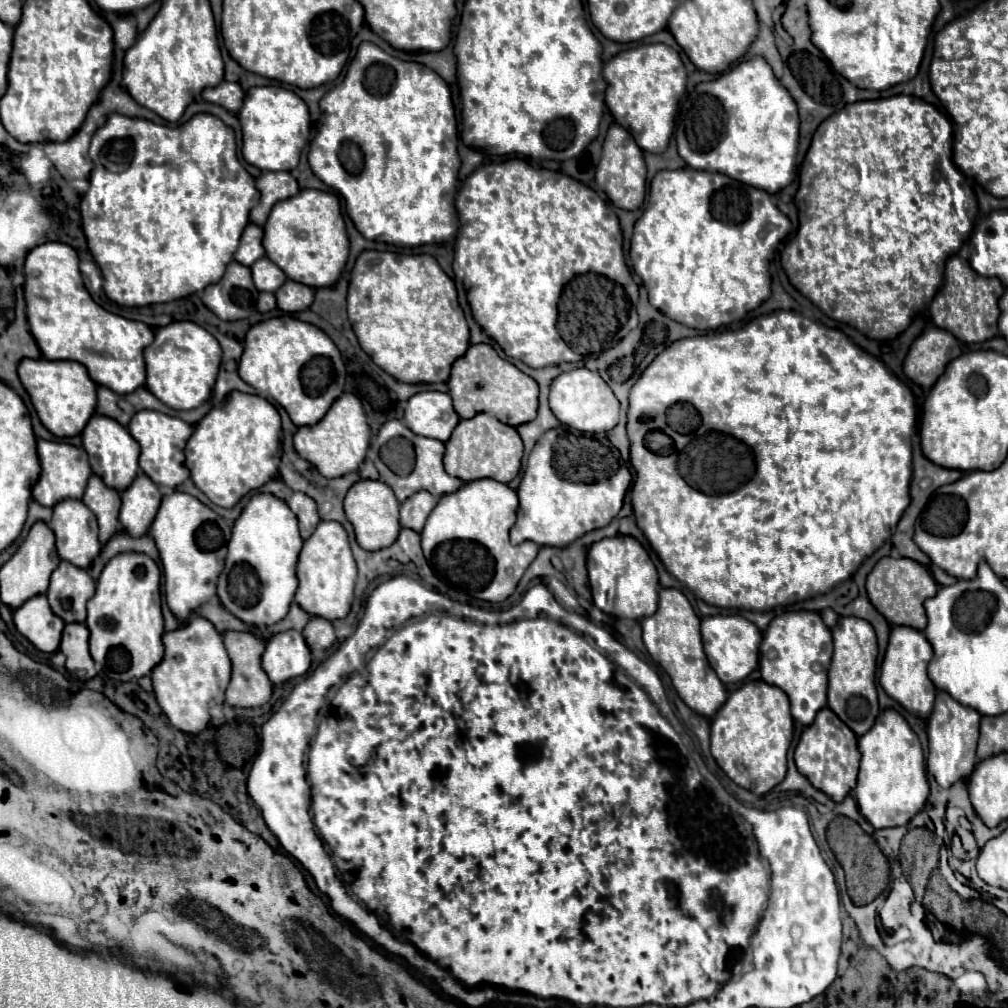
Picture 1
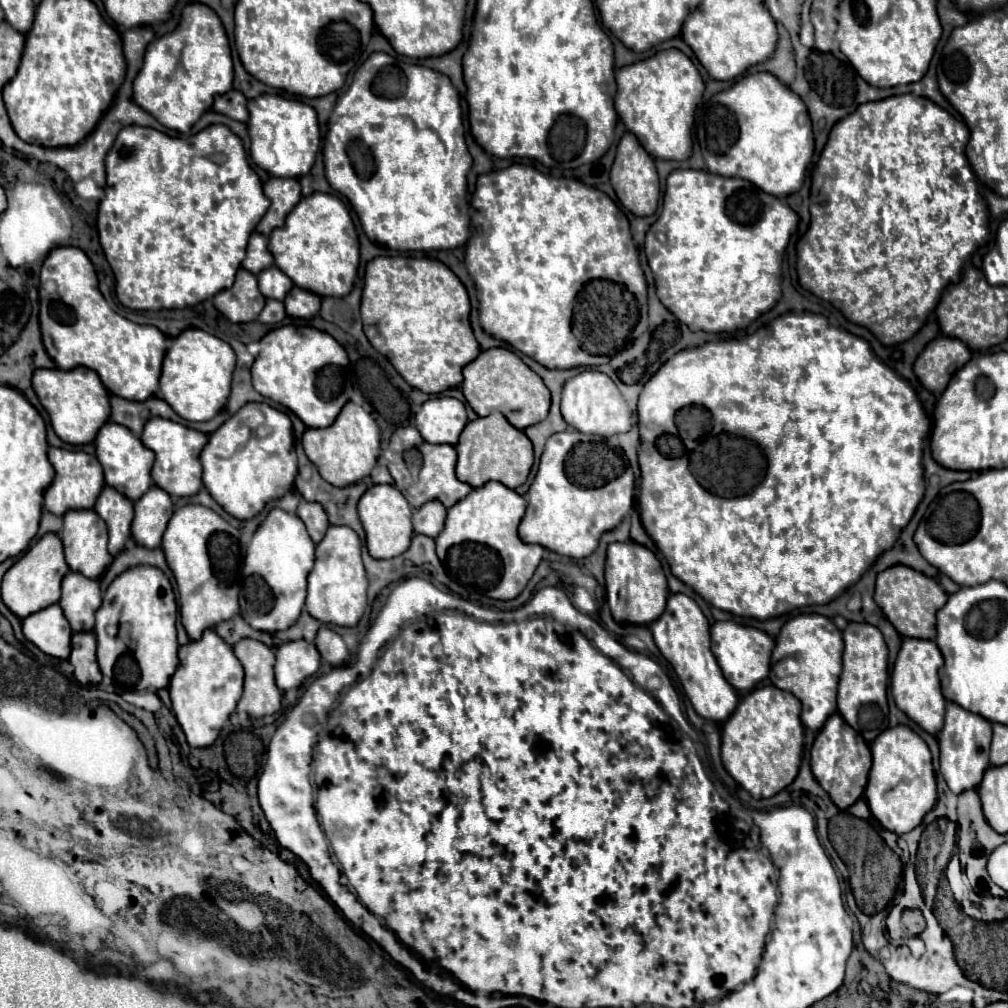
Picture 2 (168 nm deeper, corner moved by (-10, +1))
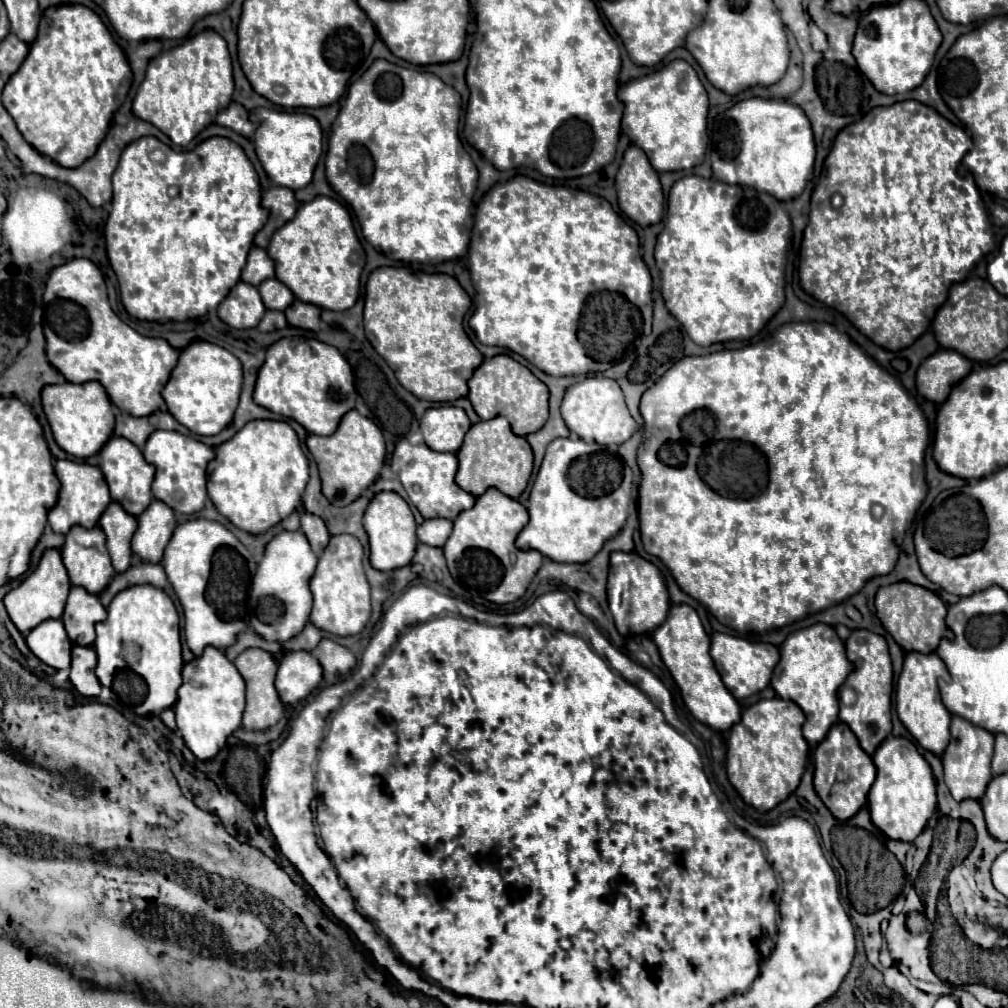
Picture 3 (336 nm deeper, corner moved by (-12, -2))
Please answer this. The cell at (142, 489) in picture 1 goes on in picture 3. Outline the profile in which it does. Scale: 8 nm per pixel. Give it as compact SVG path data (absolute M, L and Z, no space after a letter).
M153 501L143 515L137 517L137 531L131 543L133 553L147 563L159 563L163 559L163 551L177 527L173 509L163 501Z

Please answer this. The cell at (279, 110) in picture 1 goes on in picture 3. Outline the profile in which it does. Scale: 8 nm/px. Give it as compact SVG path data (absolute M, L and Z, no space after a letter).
M253 109L251 111L251 121L255 123L255 153L267 171L267 175L291 189L303 189L313 178L313 169L315 169L319 157L323 153L322 149L322 130L319 121L307 113L293 113L293 111L275 111L275 109Z

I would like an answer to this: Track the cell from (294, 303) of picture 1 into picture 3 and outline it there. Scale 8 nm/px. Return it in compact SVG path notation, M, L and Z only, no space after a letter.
M293 301L293 303L285 309L285 317L287 317L289 325L293 325L293 327L307 329L307 331L319 331L321 309L315 307L315 305L311 305L311 303Z

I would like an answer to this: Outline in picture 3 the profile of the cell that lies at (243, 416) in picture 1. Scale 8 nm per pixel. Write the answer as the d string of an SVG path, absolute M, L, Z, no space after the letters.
M249 421L229 441L215 447L215 453L215 459L207 467L207 493L217 511L237 529L251 535L261 535L301 505L301 497L309 481L309 463L299 447L297 433L285 421Z

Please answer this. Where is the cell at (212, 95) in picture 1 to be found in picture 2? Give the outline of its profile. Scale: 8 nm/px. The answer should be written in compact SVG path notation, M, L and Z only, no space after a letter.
M229 90L225 94L219 94L213 102L213 110L221 112L233 120L247 122L249 112L247 112L247 98L239 90Z

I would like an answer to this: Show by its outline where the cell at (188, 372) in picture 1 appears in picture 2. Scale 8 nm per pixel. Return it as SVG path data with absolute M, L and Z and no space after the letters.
M187 328L171 340L163 360L157 396L169 402L169 406L189 422L211 420L227 404L233 368L235 352L227 342L199 328Z

